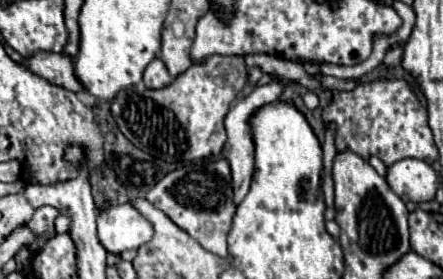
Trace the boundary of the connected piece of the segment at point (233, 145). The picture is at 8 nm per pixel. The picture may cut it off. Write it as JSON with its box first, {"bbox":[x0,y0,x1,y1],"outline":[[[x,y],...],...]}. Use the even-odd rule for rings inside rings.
{"bbox":[224,83,285,205],"outline":[[[269,83],[269,85],[261,85],[257,87],[251,95],[247,95],[243,101],[239,101],[237,105],[233,105],[225,117],[225,130],[227,134],[227,141],[224,146],[226,159],[231,165],[231,177],[233,177],[233,203],[239,205],[243,201],[243,197],[249,191],[249,183],[253,177],[253,169],[255,169],[255,145],[253,145],[253,137],[251,137],[251,129],[249,129],[249,117],[263,105],[273,103],[281,97],[285,85],[279,83]]]}

